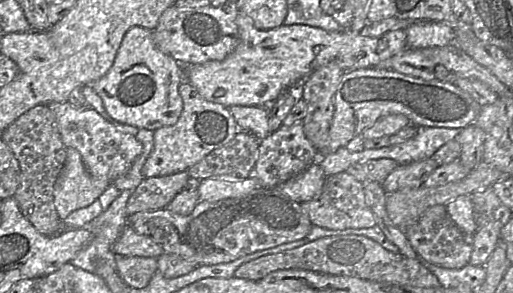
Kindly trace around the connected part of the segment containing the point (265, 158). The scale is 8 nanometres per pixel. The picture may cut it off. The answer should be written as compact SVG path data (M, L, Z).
M303 123L281 126L262 139L259 144L258 157L249 178L258 179L265 187L276 187L297 176L319 159L317 150L304 133Z

